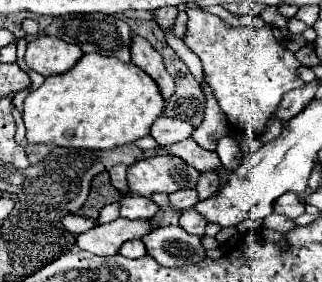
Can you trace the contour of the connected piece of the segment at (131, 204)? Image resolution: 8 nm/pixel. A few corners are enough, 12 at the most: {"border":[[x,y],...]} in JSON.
{"border":[[126,195],[120,217],[152,219],[160,207],[148,197]]}

